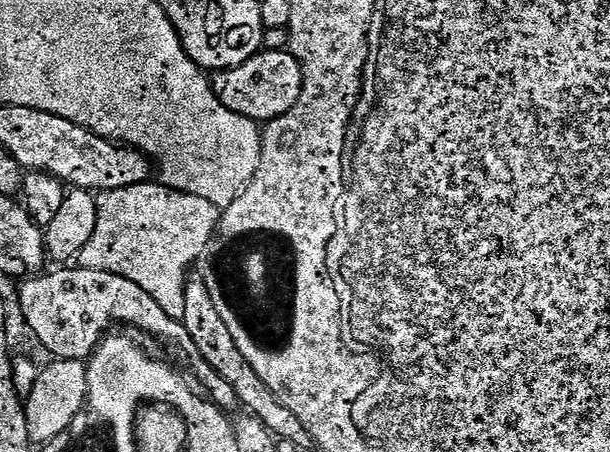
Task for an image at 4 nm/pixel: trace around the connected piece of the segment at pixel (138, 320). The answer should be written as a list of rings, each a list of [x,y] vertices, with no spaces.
[[[81,266],[60,268],[60,271],[25,279],[18,296],[23,316],[36,341],[56,360],[87,361],[95,353],[114,324],[133,324],[140,331],[164,342],[170,342],[184,357],[189,358],[198,378],[197,383],[220,409],[230,412],[239,407],[239,398],[225,378],[200,355],[183,321],[167,316],[162,306],[132,280]]]

